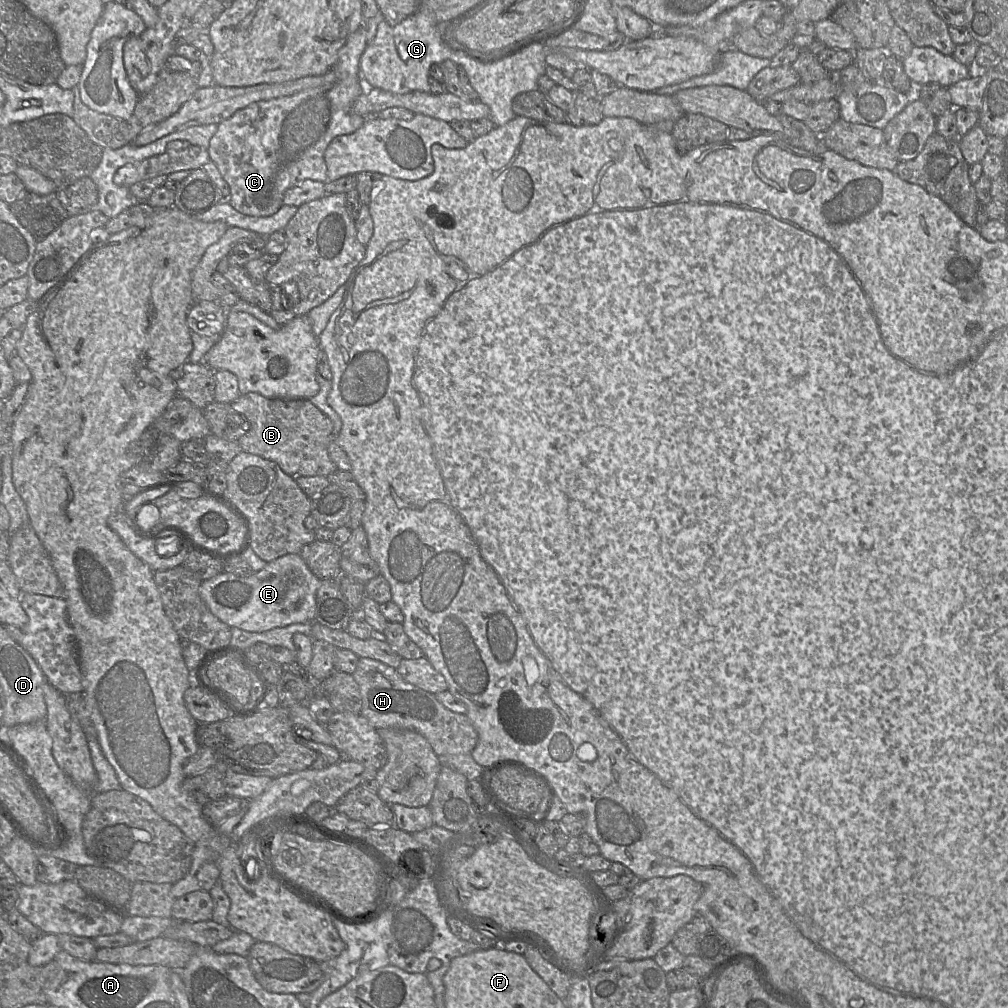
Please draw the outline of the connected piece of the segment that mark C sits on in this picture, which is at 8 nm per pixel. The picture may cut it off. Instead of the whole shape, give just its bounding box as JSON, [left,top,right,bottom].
[208,25,367,216]

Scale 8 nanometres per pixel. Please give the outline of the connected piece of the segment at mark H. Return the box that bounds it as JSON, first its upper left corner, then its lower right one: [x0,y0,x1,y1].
[352,657,478,756]

